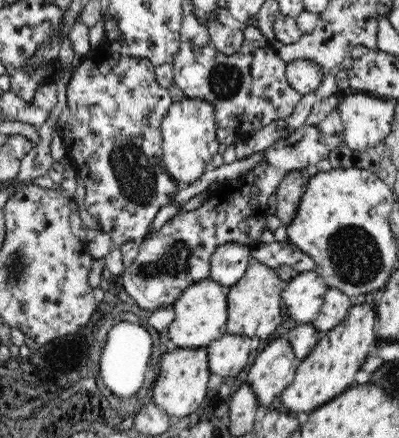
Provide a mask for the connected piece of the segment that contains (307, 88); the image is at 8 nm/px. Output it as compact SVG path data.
M295 59L285 64L288 83L302 95L314 93L322 83L322 68L311 59Z

